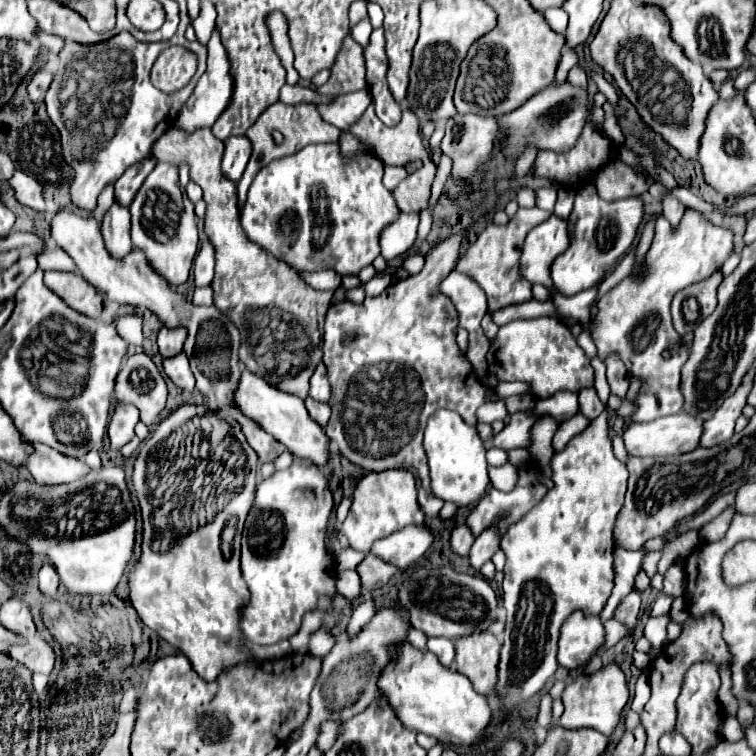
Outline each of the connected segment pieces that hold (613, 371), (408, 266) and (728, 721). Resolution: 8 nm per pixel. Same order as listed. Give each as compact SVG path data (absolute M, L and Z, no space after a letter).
M610 357L606 361L606 369L608 369L608 385L612 389L614 395L620 395L622 401L624 401L624 395L628 391L628 385L630 385L630 375L624 367L624 363L620 363L618 357Z
M412 254L408 258L406 258L401 267L406 269L410 274L416 274L422 270L424 263L424 255Z
M728 715L728 717L724 719L724 735L726 735L726 741L740 741L740 739L744 739L740 721L738 721L736 717Z

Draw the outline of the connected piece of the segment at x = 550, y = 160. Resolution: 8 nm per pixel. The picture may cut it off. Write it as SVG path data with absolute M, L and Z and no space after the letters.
M590 119L576 141L576 145L566 153L542 151L536 157L534 175L552 177L558 183L574 185L590 177L592 171L606 165L610 159L610 141L596 129L592 129Z

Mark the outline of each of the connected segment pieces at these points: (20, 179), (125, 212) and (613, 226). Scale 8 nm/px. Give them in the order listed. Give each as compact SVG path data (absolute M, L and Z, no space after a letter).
M16 171L14 177L10 179L10 185L14 187L16 191L16 199L30 207L30 209L36 209L36 211L44 211L46 205L44 205L44 191L42 191L42 185L38 179L22 173L22 171Z
M116 203L104 213L102 219L102 235L106 241L106 249L116 255L124 257L132 249L130 241L130 209Z
M586 183L584 187L580 187L580 191L576 191L574 211L586 211L586 213L576 215L568 251L564 251L564 255L558 255L552 261L552 271L550 271L554 289L566 297L590 289L592 285L604 279L610 267L618 263L618 257L630 251L636 237L636 229L644 217L642 201L638 197L626 197L606 203L598 197L596 189Z

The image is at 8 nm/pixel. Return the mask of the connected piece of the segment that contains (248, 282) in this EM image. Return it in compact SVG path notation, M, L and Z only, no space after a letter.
M170 127L170 131L154 143L152 155L158 157L158 161L174 165L186 161L190 165L190 179L204 191L204 201L208 203L204 231L216 247L216 275L212 281L214 305L226 311L230 321L240 329L240 361L246 369L264 377L280 391L306 399L308 381L316 363L322 361L320 323L324 321L334 291L316 291L308 287L292 267L272 257L244 235L240 227L236 183L226 179L220 169L224 143L212 135L210 127L194 133Z

